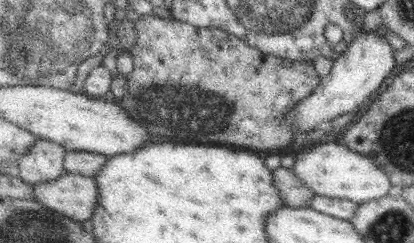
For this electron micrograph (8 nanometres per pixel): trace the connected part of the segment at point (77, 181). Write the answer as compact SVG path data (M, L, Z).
M66 173L33 186L34 196L48 208L82 223L91 220L101 199L100 185L92 176Z

